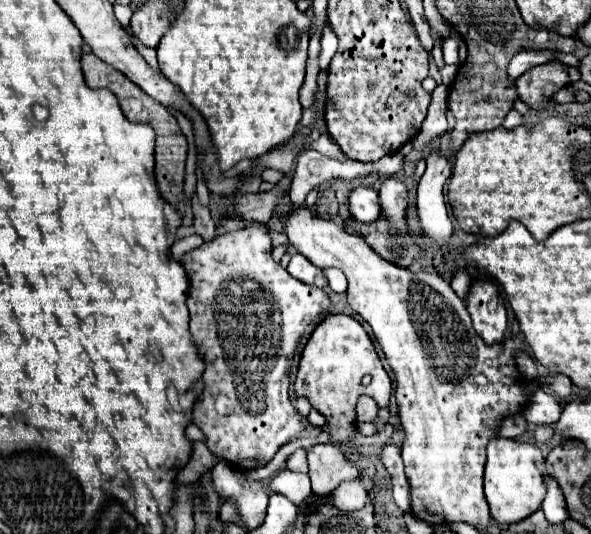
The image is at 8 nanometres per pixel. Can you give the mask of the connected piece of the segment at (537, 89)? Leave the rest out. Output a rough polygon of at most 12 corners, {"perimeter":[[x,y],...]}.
{"perimeter":[[561,62],[535,66],[517,78],[519,98],[531,110],[571,84]]}

